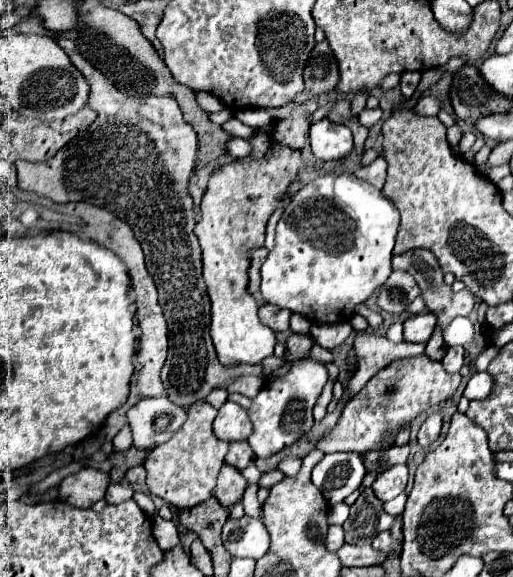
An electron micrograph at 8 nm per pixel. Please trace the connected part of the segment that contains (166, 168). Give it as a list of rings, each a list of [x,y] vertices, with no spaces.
[[[79,52],[71,54],[71,62],[75,68],[89,80],[91,94],[89,106],[99,112],[97,120],[89,126],[85,134],[79,134],[67,146],[63,146],[51,160],[45,162],[17,162],[19,188],[25,192],[35,192],[39,196],[51,198],[53,202],[87,202],[93,206],[101,206],[111,210],[119,220],[127,222],[139,240],[147,272],[155,280],[159,290],[159,302],[163,304],[167,326],[169,326],[169,354],[161,372],[161,380],[165,384],[167,396],[173,404],[185,408],[185,404],[201,402],[209,396],[211,390],[219,386],[227,386],[229,382],[242,376],[263,374],[263,366],[244,365],[227,368],[217,360],[215,348],[209,336],[209,318],[211,318],[211,302],[201,278],[201,246],[195,236],[195,212],[193,200],[187,192],[189,178],[195,170],[197,162],[197,136],[191,124],[183,120],[183,114],[171,96],[131,96],[121,92],[103,72],[91,66]]]

